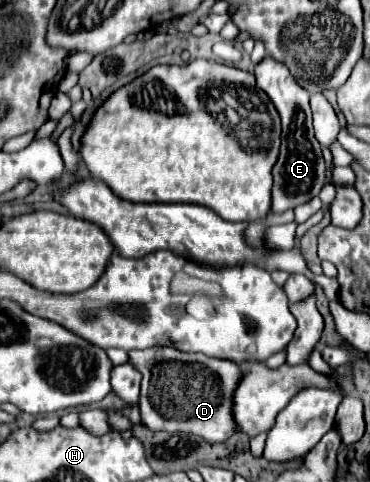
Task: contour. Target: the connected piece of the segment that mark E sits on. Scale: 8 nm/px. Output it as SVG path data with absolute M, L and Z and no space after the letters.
M263 58L255 66L257 86L271 98L281 116L281 150L273 166L273 192L271 192L271 212L283 214L289 208L297 208L311 198L315 198L325 184L325 162L321 156L321 146L313 136L309 92L303 90L289 70L275 62L273 58Z

